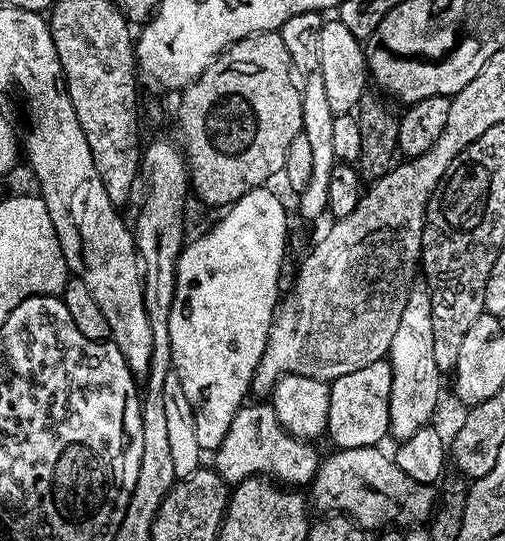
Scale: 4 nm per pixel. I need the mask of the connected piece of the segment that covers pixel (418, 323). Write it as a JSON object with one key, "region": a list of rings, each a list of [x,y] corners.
{"region":[[[418,287],[411,291],[409,298],[404,302],[404,312],[400,314],[400,326],[396,326],[396,334],[392,337],[392,346],[388,353],[390,369],[392,370],[392,398],[388,406],[388,414],[390,415],[389,435],[395,436],[395,441],[398,442],[412,438],[412,434],[416,434],[416,430],[427,427],[433,421],[430,419],[433,418],[434,411],[438,408],[438,391],[442,388],[443,377],[438,371],[436,354],[432,350],[434,327],[432,326],[430,293],[425,287]]]}

